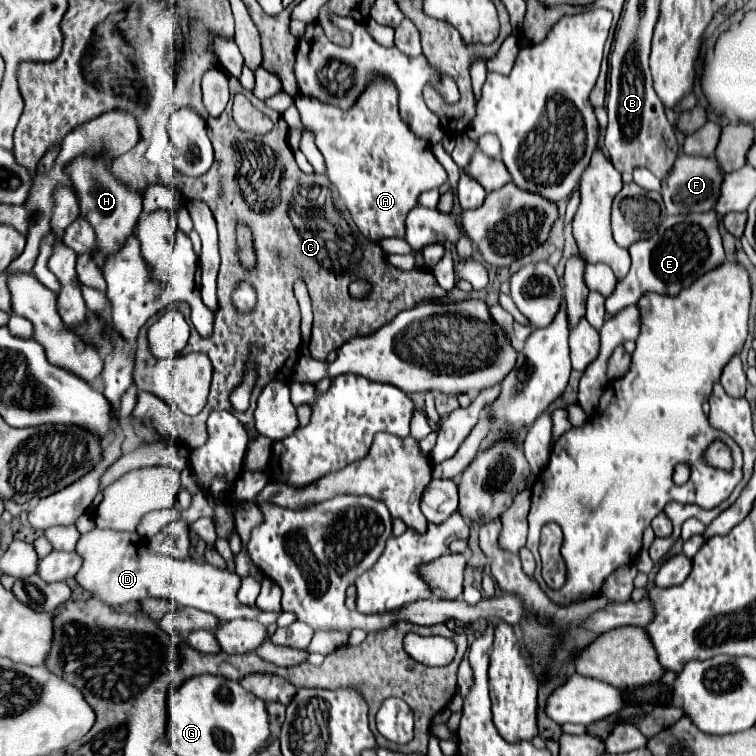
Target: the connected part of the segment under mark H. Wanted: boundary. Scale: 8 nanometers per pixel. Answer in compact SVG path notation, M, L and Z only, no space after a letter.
M82 155L70 163L66 169L72 181L76 183L78 189L78 199L80 199L80 215L92 225L96 231L96 249L100 255L114 255L120 251L124 241L134 235L138 217L142 213L142 197L122 185L110 171L108 171L110 159L100 159L100 157L90 157Z

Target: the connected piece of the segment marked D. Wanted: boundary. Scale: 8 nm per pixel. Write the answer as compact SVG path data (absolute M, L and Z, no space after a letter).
M94 529L80 535L76 543L76 553L82 557L82 567L76 573L76 583L86 589L92 597L108 603L110 607L120 607L130 601L144 601L146 597L166 599L172 605L196 607L200 611L212 613L216 619L256 619L256 607L244 607L236 598L241 578L228 569L214 567L204 559L174 559L158 555L142 545L138 533L120 533Z

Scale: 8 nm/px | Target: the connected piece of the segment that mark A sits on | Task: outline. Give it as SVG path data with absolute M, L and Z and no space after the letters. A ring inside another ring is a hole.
M374 79L360 95L360 99L354 103L354 107L348 111L342 111L338 107L320 103L318 99L310 99L304 95L294 97L294 105L300 111L302 123L316 135L316 147L320 149L326 161L326 177L338 189L360 233L372 241L380 241L388 237L402 239L406 233L406 225L404 225L406 215L418 203L418 195L446 183L446 169L434 157L430 143L426 139L416 139L410 127L400 119L396 95L398 91L396 87L392 87L390 81Z

